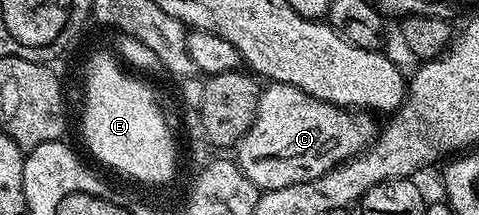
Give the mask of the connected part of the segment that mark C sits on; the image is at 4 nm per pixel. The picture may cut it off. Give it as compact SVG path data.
M268 83L259 93L253 126L238 142L237 163L245 178L261 190L277 190L321 178L321 174L370 147L377 136L377 124L375 128L370 118L366 111L339 108L305 94L297 86Z

